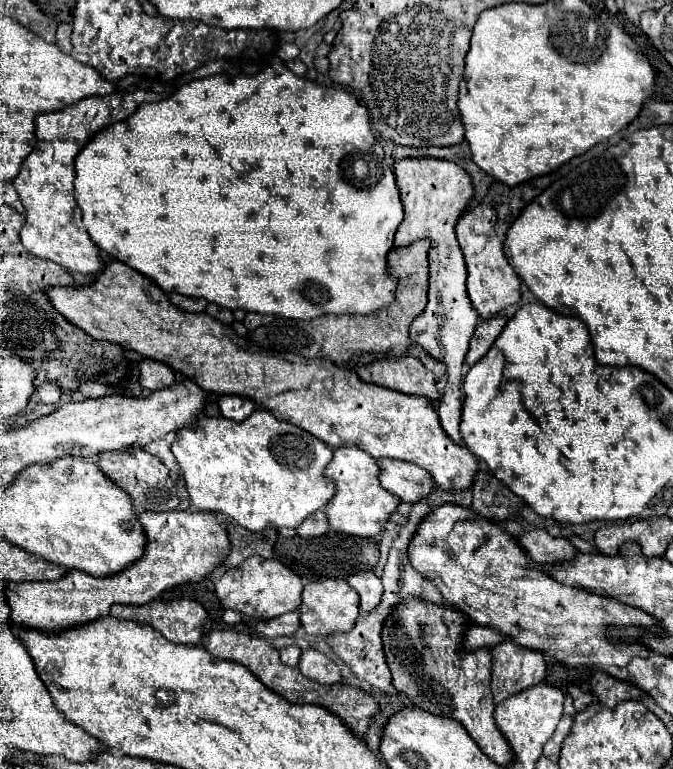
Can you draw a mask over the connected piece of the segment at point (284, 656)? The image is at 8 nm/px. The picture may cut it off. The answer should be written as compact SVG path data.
M290 645L290 647L282 647L280 649L280 659L284 665L290 665L290 667L296 667L298 665L298 659L300 659L300 647L296 645Z

